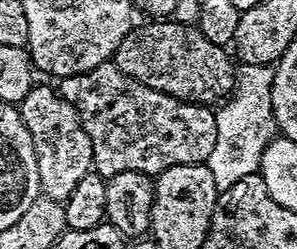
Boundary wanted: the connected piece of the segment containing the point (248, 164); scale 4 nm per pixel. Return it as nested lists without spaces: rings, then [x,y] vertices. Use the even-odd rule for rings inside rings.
[[[242,65],[236,75],[236,87],[228,100],[220,103],[216,111],[217,139],[207,163],[218,191],[231,188],[243,176],[251,176],[261,169],[264,149],[275,137],[277,122],[273,118],[272,88],[273,66]]]

